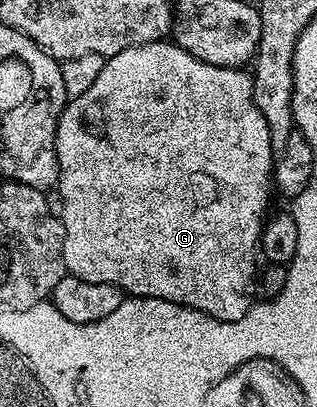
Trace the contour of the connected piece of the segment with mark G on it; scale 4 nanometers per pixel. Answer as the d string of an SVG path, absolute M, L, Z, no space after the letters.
M157 40L111 55L105 61L102 72L98 72L98 80L94 80L82 96L69 101L58 120L56 159L60 165L58 188L64 201L64 268L71 277L98 284L114 284L128 296L157 298L179 306L189 306L223 322L237 322L246 316L257 297L255 294L258 294L256 258L260 229L269 213L268 186L270 190L270 179L274 174L274 147L266 120L252 99L253 75L244 72L235 66L206 64L190 56L190 52L176 45L175 41Z

